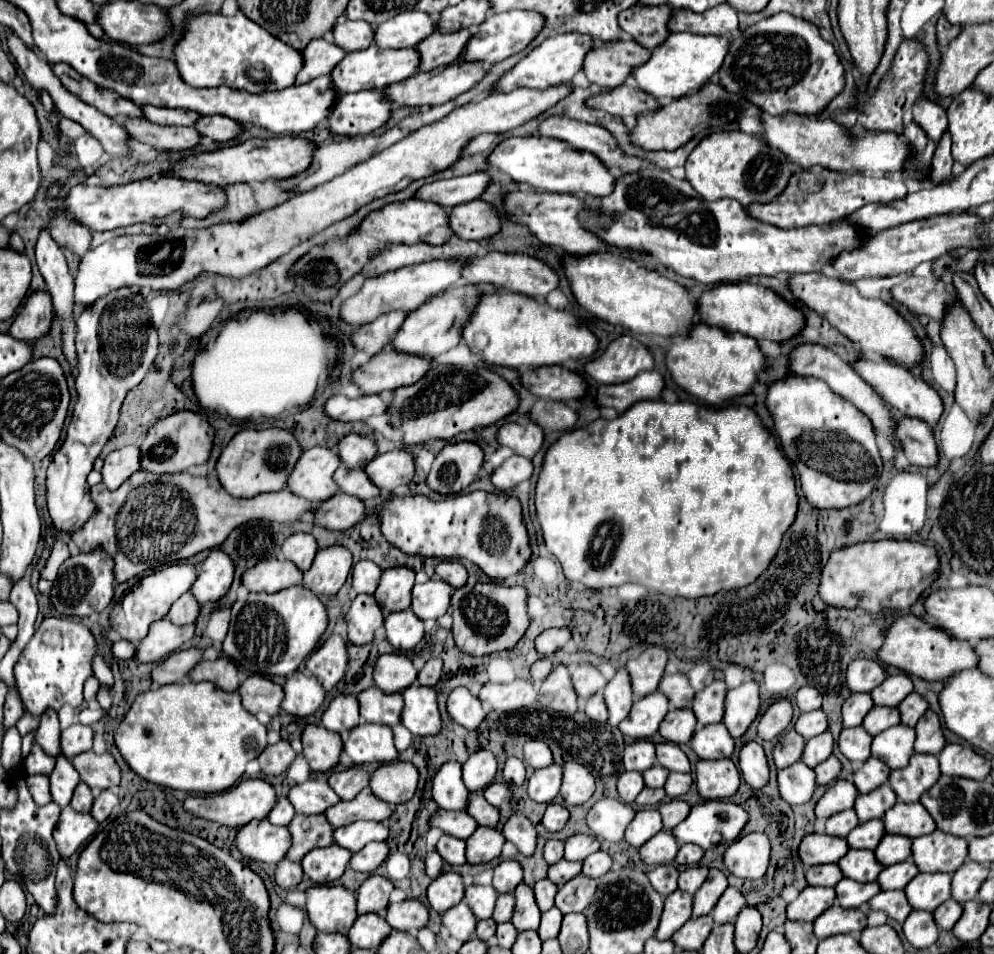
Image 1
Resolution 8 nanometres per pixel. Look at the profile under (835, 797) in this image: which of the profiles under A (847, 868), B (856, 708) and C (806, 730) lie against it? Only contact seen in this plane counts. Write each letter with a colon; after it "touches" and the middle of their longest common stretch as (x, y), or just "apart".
A: apart
B: apart
C: apart

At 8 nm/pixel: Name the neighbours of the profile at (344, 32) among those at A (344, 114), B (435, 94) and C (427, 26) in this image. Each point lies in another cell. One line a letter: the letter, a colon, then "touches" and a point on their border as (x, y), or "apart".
A: apart
B: apart
C: touches (373, 35)

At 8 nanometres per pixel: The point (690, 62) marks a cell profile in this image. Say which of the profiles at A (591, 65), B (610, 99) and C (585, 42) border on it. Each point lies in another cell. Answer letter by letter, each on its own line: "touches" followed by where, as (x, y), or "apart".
A: touches (641, 63)
B: touches (643, 90)
C: apart

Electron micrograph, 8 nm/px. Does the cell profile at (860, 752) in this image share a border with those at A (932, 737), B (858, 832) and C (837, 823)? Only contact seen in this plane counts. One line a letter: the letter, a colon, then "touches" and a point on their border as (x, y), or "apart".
A: apart
B: apart
C: apart

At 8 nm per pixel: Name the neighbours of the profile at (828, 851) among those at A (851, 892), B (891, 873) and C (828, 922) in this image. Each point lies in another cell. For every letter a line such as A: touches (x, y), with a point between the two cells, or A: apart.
A: apart
B: apart
C: apart

